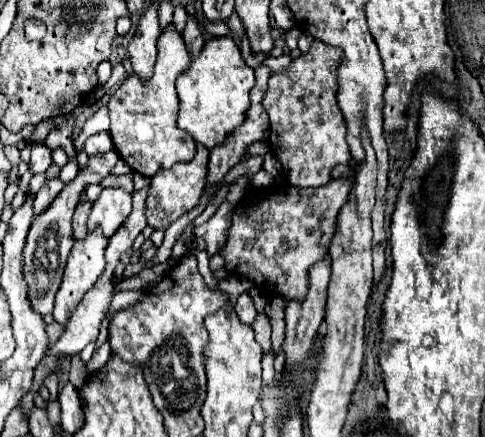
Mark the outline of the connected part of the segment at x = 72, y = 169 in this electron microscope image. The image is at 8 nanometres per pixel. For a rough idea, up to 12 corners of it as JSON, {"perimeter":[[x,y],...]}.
{"perimeter":[[76,157],[68,159],[59,177],[67,184],[78,173]]}

